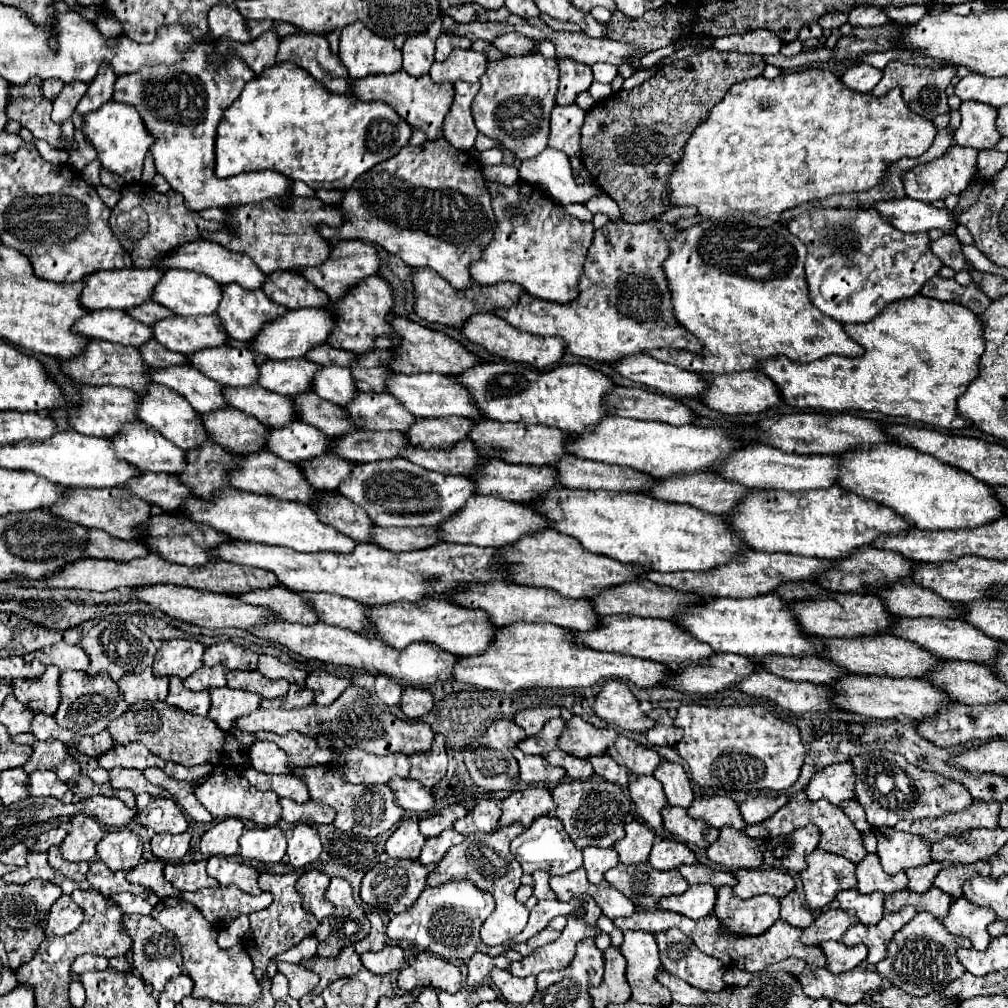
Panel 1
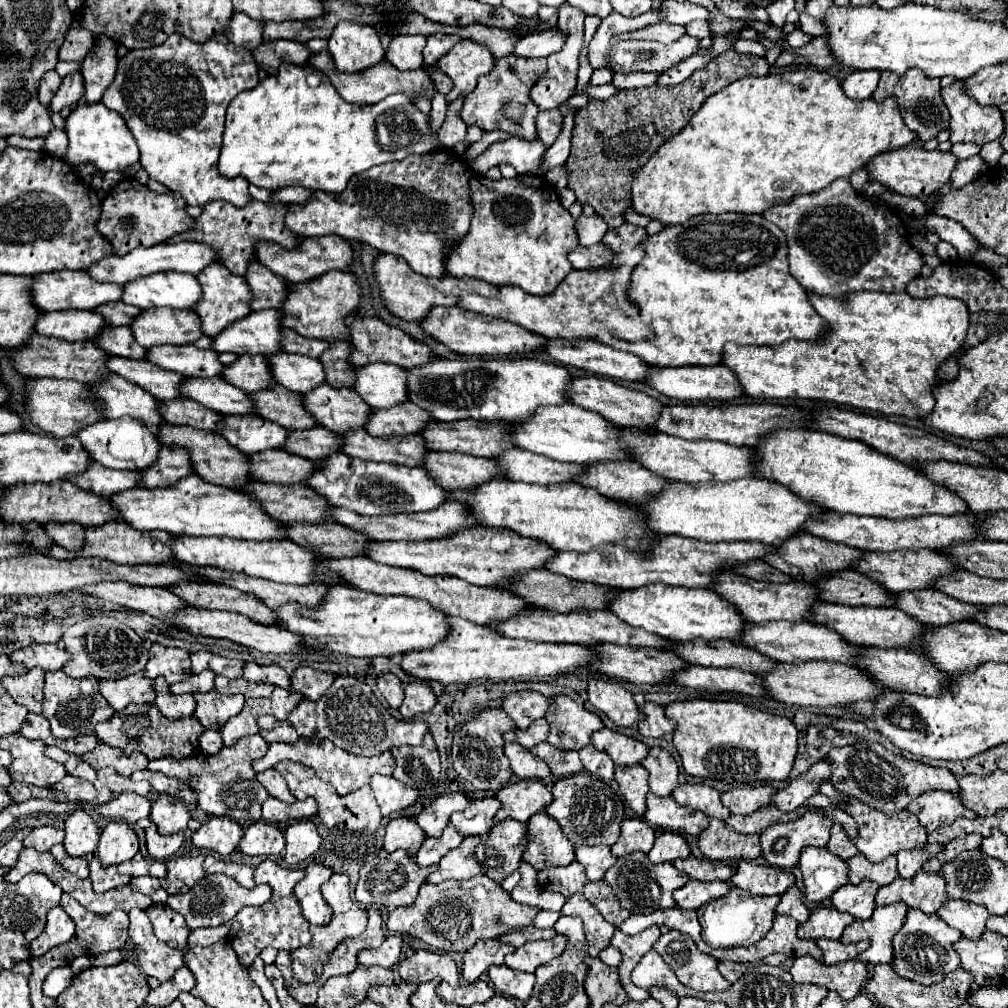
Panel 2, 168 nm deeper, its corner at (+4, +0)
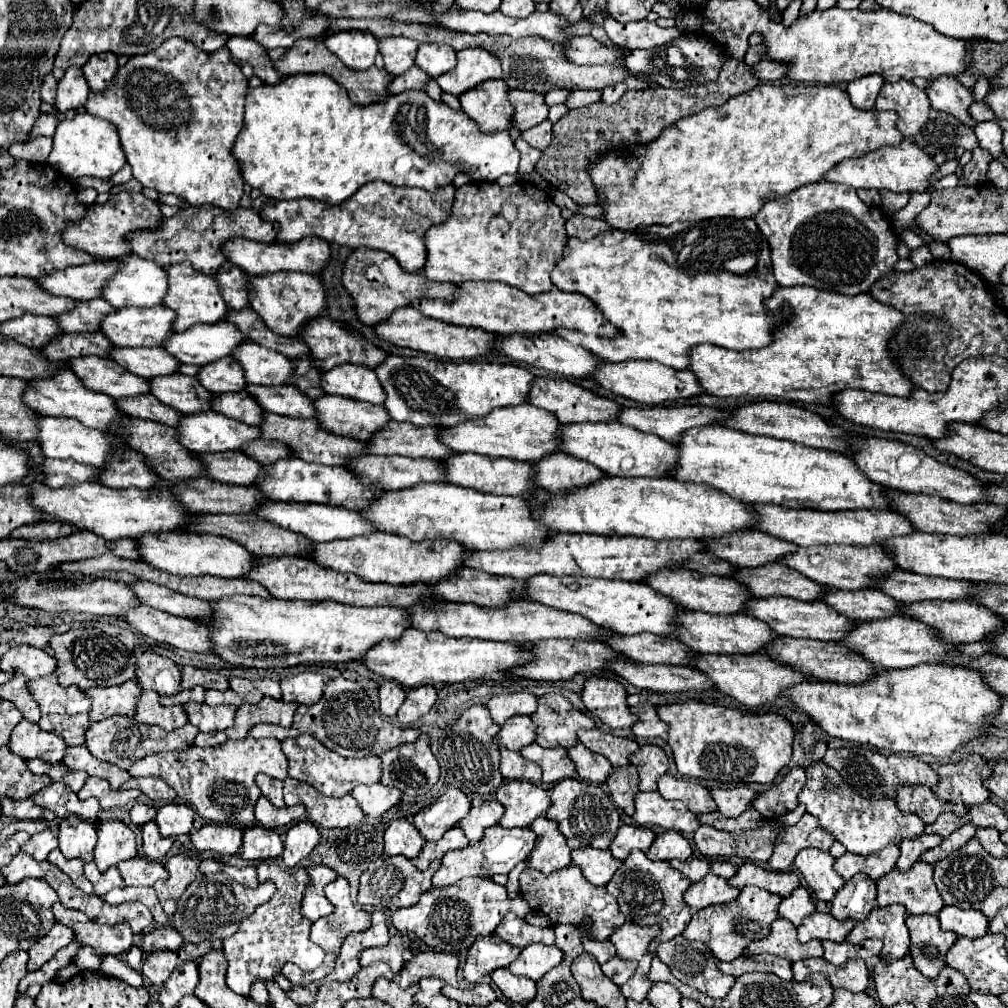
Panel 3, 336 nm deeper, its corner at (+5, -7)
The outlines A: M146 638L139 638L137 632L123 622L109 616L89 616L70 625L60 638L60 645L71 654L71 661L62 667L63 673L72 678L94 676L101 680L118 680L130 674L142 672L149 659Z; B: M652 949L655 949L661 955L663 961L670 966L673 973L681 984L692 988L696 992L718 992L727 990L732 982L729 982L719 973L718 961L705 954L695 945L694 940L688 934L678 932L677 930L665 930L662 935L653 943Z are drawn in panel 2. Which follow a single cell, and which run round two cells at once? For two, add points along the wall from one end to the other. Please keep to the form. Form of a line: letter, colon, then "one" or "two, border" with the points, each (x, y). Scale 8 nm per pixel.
A: one
B: one

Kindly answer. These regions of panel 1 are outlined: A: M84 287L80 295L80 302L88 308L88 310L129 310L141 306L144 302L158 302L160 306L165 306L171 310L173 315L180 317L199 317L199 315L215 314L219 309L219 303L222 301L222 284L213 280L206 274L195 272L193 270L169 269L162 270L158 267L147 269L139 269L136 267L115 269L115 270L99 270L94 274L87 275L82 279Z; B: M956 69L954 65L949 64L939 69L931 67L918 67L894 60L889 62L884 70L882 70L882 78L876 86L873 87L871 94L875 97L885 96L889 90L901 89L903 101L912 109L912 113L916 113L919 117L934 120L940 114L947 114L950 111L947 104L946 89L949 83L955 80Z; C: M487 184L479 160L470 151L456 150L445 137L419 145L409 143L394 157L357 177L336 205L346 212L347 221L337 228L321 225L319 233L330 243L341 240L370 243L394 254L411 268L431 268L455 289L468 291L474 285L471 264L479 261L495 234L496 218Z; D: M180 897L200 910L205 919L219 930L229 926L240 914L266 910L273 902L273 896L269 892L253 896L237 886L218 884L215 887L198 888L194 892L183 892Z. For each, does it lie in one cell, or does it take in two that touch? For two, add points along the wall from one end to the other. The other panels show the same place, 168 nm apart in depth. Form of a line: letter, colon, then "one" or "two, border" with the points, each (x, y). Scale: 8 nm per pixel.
A: two, border (164, 271), (151, 292), (152, 300)
B: one
C: one
D: one

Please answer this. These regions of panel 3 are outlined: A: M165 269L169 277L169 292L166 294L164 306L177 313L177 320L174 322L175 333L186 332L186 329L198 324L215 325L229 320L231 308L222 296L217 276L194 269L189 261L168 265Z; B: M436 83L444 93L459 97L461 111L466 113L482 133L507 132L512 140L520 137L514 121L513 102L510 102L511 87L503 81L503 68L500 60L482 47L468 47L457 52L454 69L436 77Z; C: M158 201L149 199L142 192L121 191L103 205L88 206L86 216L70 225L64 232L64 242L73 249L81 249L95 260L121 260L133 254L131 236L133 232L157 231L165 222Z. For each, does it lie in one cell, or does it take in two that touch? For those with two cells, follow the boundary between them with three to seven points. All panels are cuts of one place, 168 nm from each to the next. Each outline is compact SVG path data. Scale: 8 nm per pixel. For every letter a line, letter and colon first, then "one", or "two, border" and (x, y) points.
A: one
B: two, border (502, 78), (486, 79), (464, 92), (459, 98)
C: one

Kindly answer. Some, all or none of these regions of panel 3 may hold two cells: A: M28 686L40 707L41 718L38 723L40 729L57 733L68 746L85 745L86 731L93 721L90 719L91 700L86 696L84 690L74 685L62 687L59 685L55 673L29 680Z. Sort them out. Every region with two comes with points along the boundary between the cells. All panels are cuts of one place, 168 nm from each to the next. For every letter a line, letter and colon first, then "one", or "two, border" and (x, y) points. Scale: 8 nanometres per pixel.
A: one

